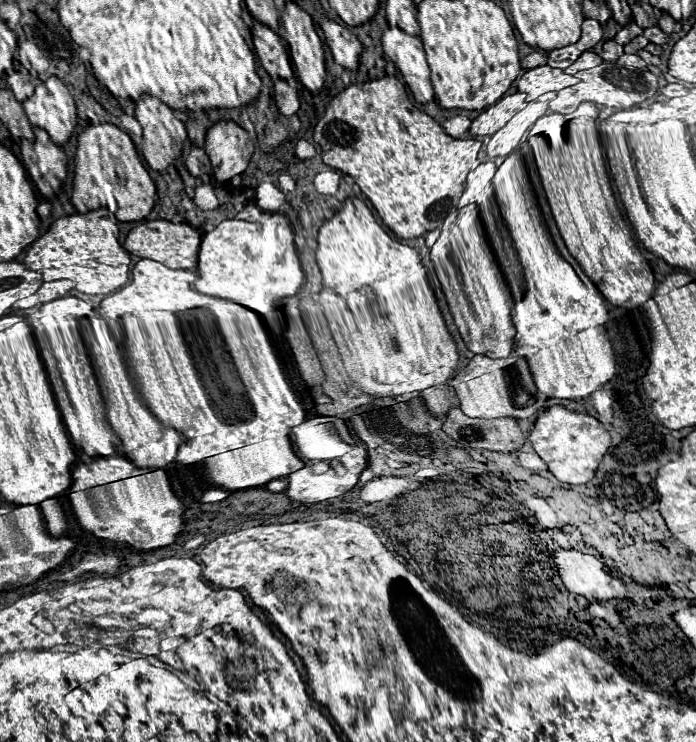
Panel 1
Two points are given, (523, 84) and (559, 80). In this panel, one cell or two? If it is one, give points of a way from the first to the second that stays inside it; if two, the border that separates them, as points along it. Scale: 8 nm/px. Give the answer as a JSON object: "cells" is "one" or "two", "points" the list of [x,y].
{"cells":"one","points":[[532,86],[542,84]]}

